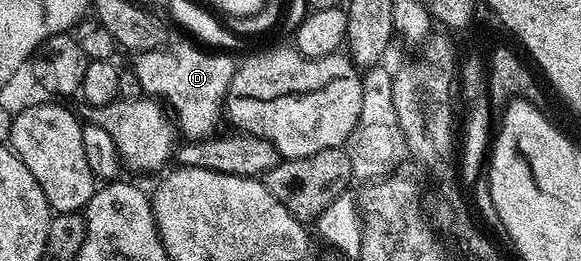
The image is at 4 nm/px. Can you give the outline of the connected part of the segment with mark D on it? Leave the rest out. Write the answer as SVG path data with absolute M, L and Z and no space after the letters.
M191 40L175 41L165 45L163 49L135 54L136 81L145 89L141 89L145 94L159 99L171 110L175 124L179 132L181 129L185 133L185 138L211 137L217 132L216 124L222 121L234 61L223 52L209 51Z

